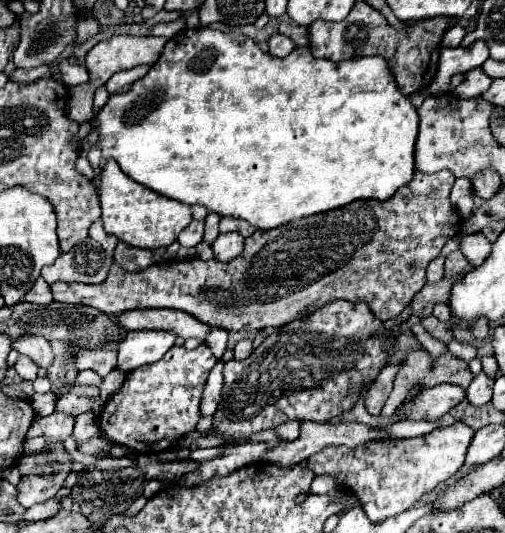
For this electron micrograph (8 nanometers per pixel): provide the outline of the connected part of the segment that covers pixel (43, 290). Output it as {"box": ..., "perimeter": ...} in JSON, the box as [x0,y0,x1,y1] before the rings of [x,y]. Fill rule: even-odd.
{"box":[24,278,52,304],"perimeter":[[[38,278],[36,284],[32,286],[32,290],[24,296],[24,300],[32,302],[32,304],[50,304],[52,302],[52,292],[50,292],[48,284],[42,278]]]}

